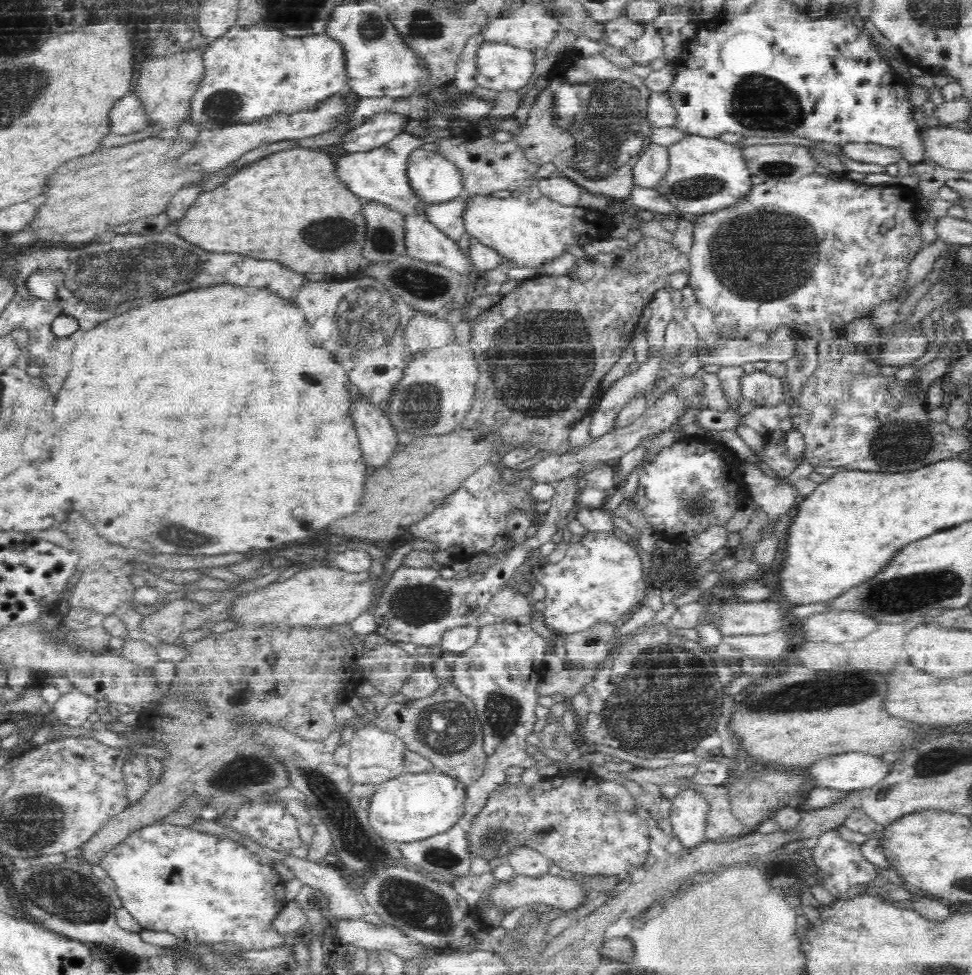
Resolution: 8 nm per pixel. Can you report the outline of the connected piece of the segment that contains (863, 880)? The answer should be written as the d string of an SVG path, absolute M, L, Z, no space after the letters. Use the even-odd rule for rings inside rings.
M844 822L832 826L830 830L826 830L819 836L818 844L814 849L813 858L816 865L824 873L824 881L821 886L830 891L830 893L838 899L844 899L853 894L855 886L867 884L875 880L878 875L878 868L872 865L861 854L861 846L850 843L846 838L840 836L839 830L845 826Z

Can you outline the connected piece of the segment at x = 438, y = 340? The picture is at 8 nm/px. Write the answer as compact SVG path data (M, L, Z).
M419 311L405 330L407 347L413 354L438 348L454 340L453 332L454 326L446 318Z

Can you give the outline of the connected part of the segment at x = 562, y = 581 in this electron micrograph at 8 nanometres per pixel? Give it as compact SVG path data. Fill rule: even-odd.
M584 531L580 542L570 544L558 563L540 564L534 582L542 584L547 592L544 610L538 616L558 636L586 630L598 620L620 622L634 606L646 600L649 583L634 547L612 533L588 531Z

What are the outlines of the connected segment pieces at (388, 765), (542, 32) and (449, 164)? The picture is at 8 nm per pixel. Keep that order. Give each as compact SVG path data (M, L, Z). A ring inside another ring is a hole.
M370 725L357 730L348 746L350 749L350 762L345 767L352 784L373 784L377 786L382 782L386 782L388 778L396 776L396 774L407 772L403 764L407 750L404 743L391 732Z
M522 3L519 8L509 8L496 15L493 20L483 24L478 32L483 42L502 42L512 44L518 48L528 48L536 51L545 48L560 30L562 25L551 11L540 3Z
M418 147L407 163L410 182L426 202L446 202L464 194L462 169L438 150Z

